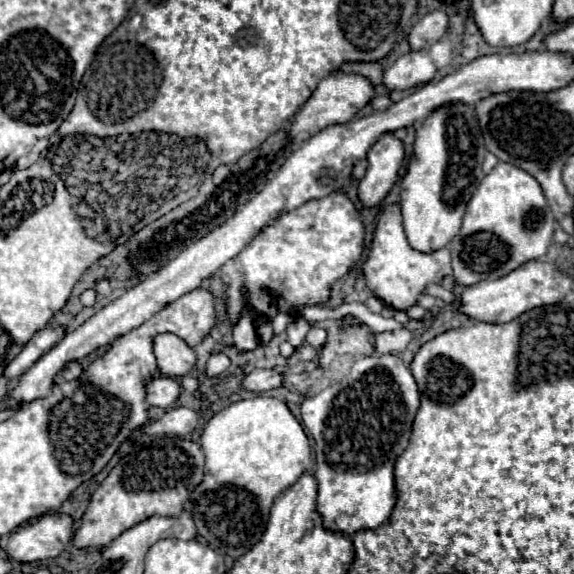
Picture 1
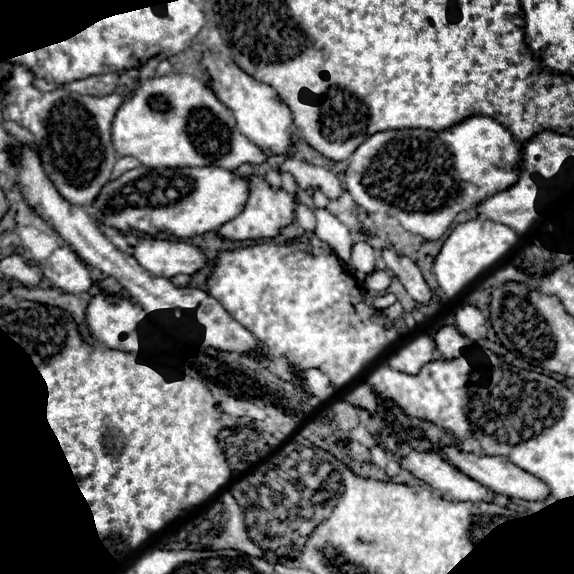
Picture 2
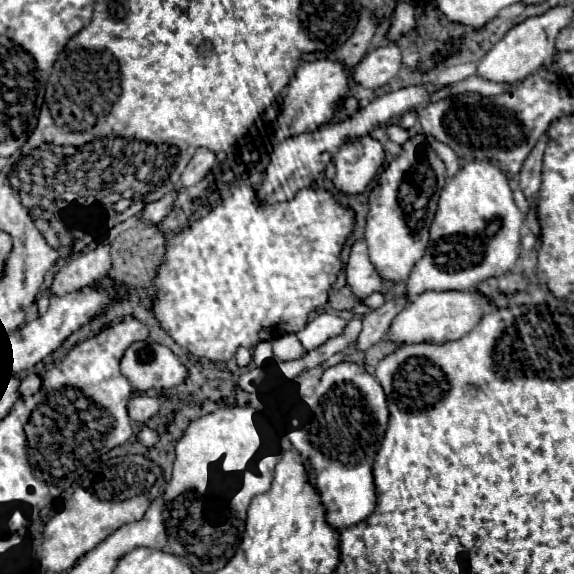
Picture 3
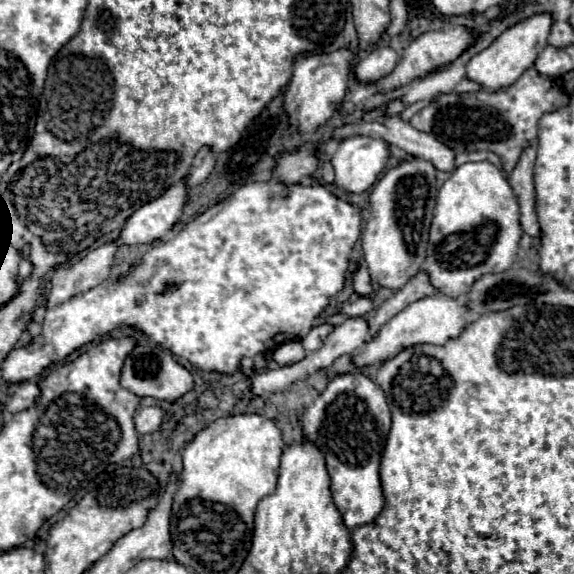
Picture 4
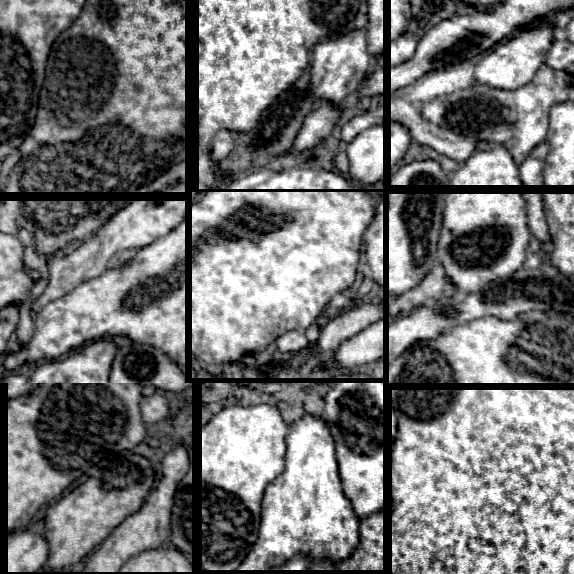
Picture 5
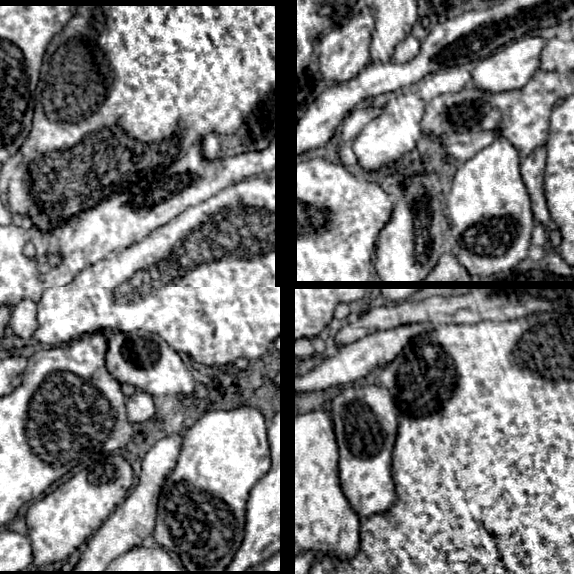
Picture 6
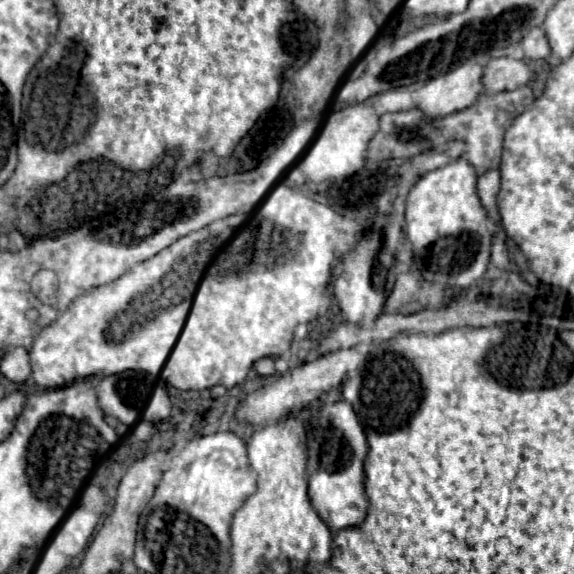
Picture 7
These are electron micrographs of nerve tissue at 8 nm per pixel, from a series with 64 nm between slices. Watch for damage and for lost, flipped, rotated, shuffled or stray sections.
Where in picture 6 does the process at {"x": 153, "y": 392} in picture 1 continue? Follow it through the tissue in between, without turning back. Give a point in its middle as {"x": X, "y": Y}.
{"x": 140, "y": 407}

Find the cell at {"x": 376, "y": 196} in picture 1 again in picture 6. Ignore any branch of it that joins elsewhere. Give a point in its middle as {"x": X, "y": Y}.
{"x": 395, "y": 132}

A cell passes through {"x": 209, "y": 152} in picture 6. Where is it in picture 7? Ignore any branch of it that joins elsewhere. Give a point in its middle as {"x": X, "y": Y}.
{"x": 209, "y": 161}

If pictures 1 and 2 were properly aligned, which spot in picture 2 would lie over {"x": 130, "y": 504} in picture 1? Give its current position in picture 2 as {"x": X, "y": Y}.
{"x": 569, "y": 338}

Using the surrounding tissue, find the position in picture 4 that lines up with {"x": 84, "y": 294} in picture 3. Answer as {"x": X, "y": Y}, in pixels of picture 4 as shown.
{"x": 83, "y": 306}

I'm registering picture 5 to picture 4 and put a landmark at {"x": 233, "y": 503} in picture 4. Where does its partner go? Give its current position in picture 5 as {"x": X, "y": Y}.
{"x": 238, "y": 491}

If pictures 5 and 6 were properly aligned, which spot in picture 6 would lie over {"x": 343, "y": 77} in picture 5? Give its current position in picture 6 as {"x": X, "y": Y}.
{"x": 345, "y": 73}

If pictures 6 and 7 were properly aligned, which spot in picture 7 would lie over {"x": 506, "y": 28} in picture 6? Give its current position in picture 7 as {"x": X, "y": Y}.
{"x": 454, "y": 47}

